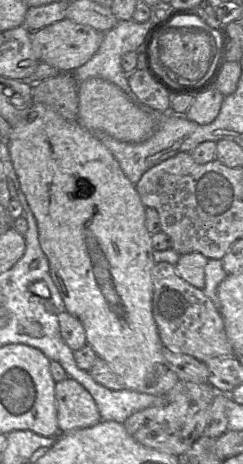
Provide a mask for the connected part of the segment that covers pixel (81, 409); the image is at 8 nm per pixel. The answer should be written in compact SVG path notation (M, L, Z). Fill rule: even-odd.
M70 377L55 384L55 400L58 428L61 432L92 427L101 421L91 394Z

